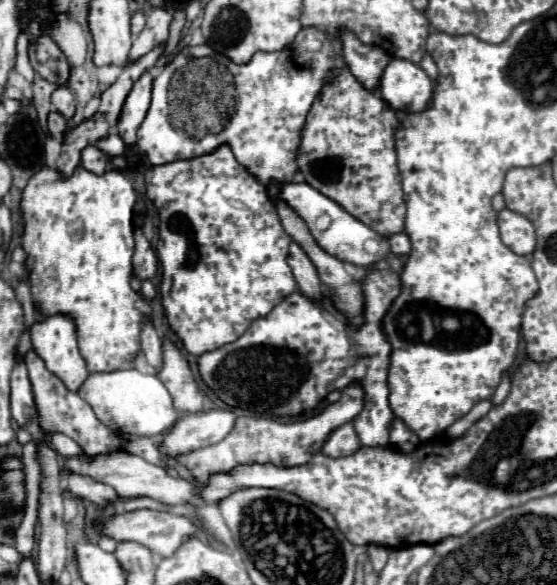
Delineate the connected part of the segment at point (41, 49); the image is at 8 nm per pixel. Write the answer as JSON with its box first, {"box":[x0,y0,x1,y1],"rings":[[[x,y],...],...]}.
{"box":[28,35,70,85],"rings":[[[46,35],[36,37],[28,43],[28,57],[32,69],[46,81],[56,83],[56,85],[66,84],[70,65],[62,49]]]}

